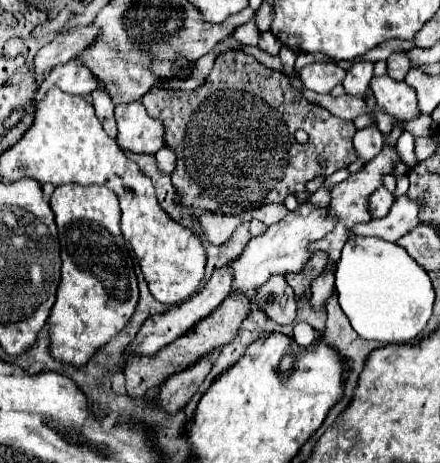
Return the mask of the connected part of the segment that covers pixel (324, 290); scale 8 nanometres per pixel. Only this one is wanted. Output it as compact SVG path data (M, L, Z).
M330 260L328 266L324 268L324 272L312 282L310 302L314 304L314 308L322 308L326 298L332 294L332 290L334 290L334 262Z

